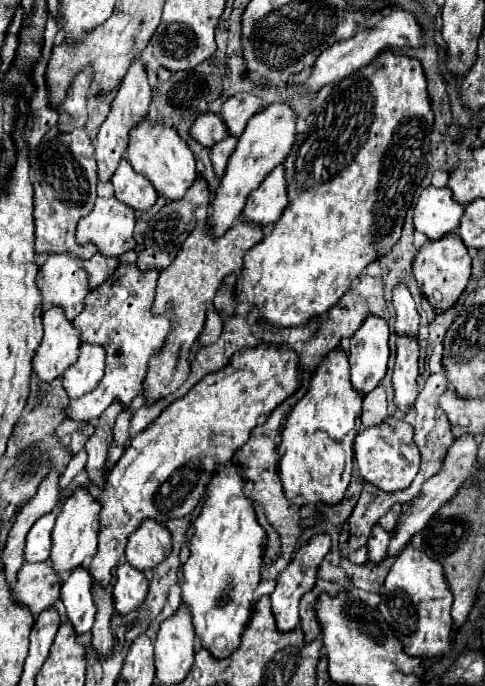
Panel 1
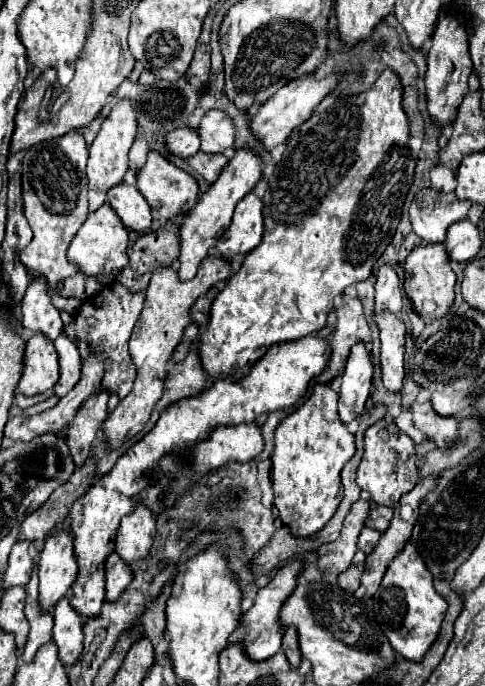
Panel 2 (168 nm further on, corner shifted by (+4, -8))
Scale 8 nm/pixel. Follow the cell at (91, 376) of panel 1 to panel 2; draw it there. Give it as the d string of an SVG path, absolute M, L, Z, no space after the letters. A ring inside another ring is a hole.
M61 332L57 340L53 340L57 356L59 356L59 380L55 384L55 394L65 396L81 378L81 356L77 346Z

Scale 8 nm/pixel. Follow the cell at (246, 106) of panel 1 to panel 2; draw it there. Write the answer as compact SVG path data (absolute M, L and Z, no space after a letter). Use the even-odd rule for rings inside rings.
M209 110L201 124L197 126L197 134L201 140L201 152L205 154L223 154L233 146L235 128L231 118L221 110Z

